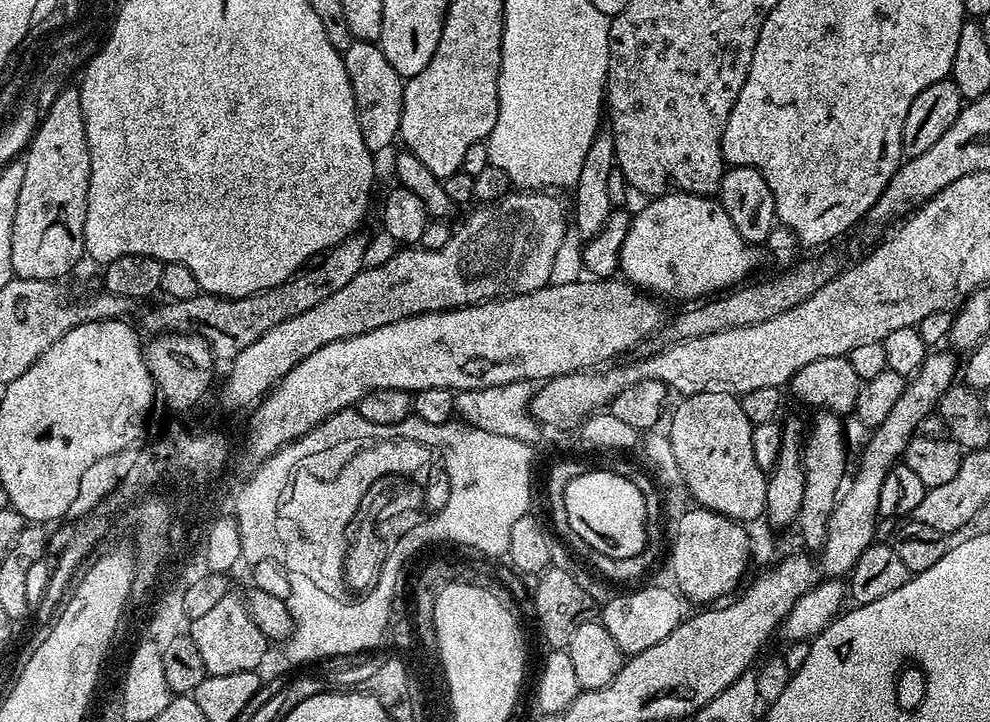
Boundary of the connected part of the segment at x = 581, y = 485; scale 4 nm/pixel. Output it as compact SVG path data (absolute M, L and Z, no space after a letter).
M586 470L580 477L574 478L566 486L565 504L574 534L578 534L592 552L621 560L639 556L645 551L644 543L650 535L647 506L634 483L624 476L619 476L615 470L608 472Z

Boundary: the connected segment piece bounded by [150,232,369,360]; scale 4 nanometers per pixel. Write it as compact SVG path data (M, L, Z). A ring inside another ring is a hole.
M362 232L352 233L321 257L319 267L311 265L286 283L238 299L200 293L194 298L167 301L153 312L150 320L158 332L196 333L207 341L217 359L231 360L270 327L284 322L286 318L297 317L303 311L318 306L335 291L342 290L347 282L364 270L368 242L369 237Z

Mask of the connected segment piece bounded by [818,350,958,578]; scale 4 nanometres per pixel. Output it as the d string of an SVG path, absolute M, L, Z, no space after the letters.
M936 350L927 356L922 366L917 370L915 377L905 383L902 398L894 405L894 410L886 414L886 422L877 428L871 429L868 445L860 456L860 465L856 468L856 477L847 481L846 487L841 491L834 510L830 514L830 522L826 530L824 547L819 549L820 568L823 575L828 578L844 578L851 573L852 568L862 558L862 554L877 539L876 520L880 516L878 494L882 490L882 482L886 474L903 457L906 446L916 428L928 415L933 415L934 409L939 405L942 394L953 387L958 376L958 360L951 356L953 353Z

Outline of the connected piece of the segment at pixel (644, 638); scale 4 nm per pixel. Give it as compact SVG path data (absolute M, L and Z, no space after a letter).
M636 588L614 597L605 608L603 605L602 623L606 630L610 630L610 638L618 642L621 652L636 656L642 650L650 650L650 646L658 646L658 642L685 619L685 605L679 591L669 588Z

